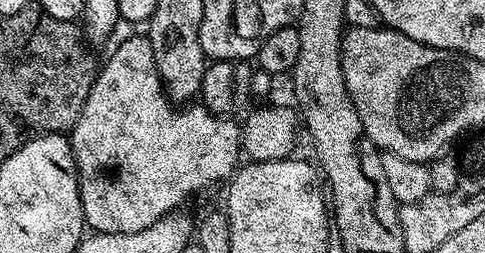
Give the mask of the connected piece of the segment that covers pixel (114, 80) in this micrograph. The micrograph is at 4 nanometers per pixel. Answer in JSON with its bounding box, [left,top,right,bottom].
[71,34,242,233]

